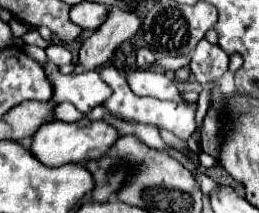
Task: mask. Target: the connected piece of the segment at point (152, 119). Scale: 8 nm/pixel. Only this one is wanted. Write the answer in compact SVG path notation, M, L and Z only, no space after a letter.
M112 65L100 68L100 76L102 80L112 88L112 96L102 102L102 106L116 118L130 122L130 124L146 124L146 126L156 126L156 128L164 128L172 134L176 134L180 140L188 140L192 136L192 132L196 130L196 102L174 102L174 100L156 100L156 98L140 98L136 96L130 86L126 84L124 76L116 70Z

